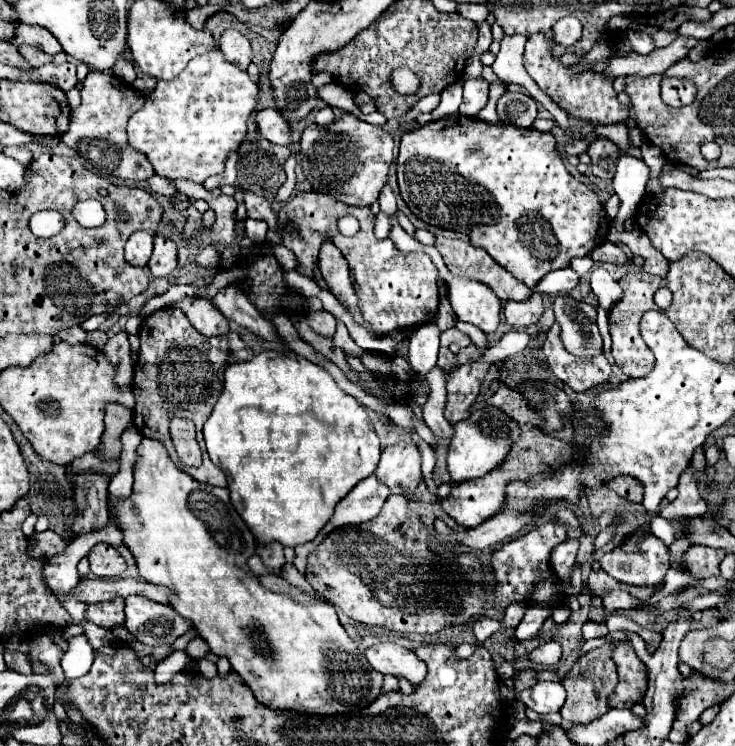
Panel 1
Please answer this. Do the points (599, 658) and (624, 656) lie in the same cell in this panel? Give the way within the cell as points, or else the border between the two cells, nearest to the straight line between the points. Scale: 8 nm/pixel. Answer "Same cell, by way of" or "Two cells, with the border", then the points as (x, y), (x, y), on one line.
Two cells, with the border (611, 708), (608, 705), (608, 697), (617, 688), (619, 681), (617, 665), (612, 657), (613, 648), (617, 645), (617, 642)

